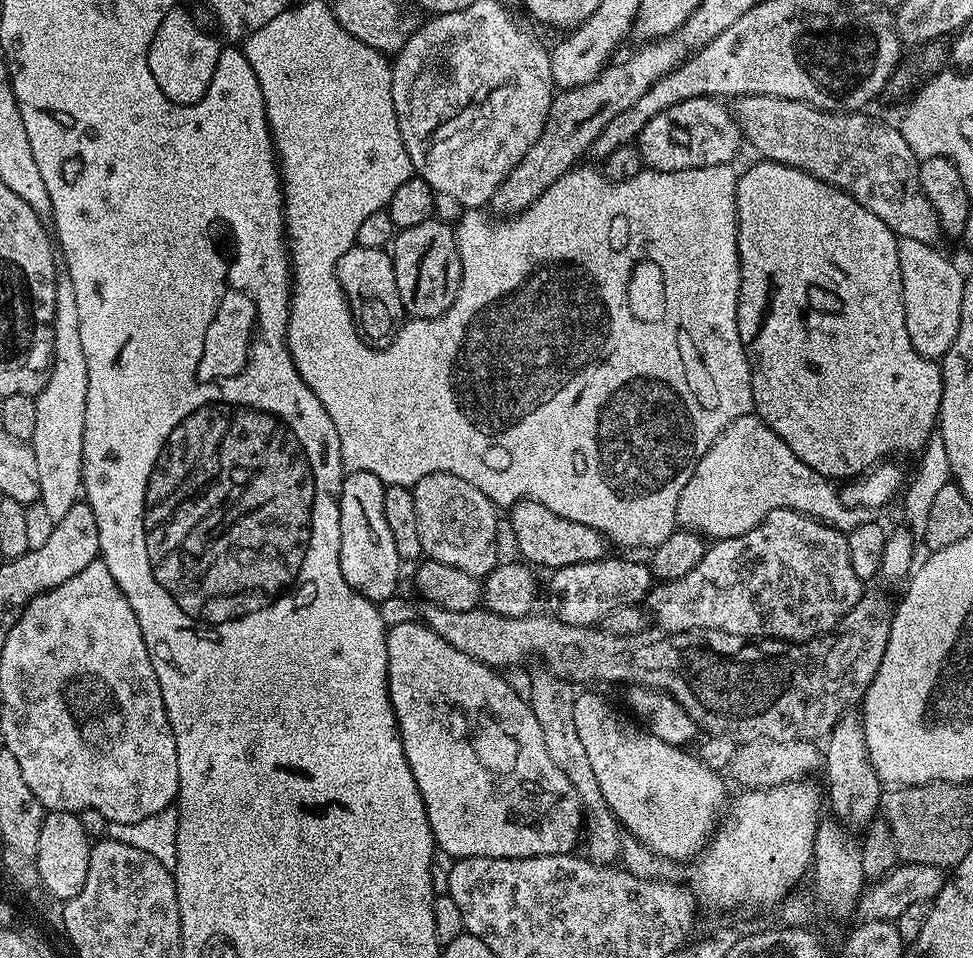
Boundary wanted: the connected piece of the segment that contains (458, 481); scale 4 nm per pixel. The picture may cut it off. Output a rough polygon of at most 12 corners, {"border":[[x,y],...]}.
{"border":[[449,472],[412,488],[429,560],[496,569],[496,512]]}

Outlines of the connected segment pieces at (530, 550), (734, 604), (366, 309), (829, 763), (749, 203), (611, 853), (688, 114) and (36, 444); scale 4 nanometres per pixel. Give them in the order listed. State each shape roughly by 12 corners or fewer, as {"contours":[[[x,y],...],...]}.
{"contours":[[[537,500],[511,505],[512,540],[547,570],[603,560],[609,541]],[[770,510],[653,583],[668,634],[803,642],[850,614],[847,535]],[[353,246],[336,277],[352,323],[387,341],[406,316],[391,255]],[[859,715],[826,737],[822,773],[835,815],[863,830],[882,781]],[[757,159],[736,181],[755,415],[818,474],[920,454],[940,364],[898,237]],[[547,670],[528,684],[550,759],[578,790],[582,848],[612,866],[622,825],[574,727],[577,689]],[[719,99],[654,114],[638,137],[654,172],[732,164],[742,133]],[[57,275],[52,363],[30,442],[54,521],[82,496],[86,354]]]}

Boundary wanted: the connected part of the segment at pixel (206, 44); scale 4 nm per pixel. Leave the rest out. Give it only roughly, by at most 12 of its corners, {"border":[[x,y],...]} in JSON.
{"border":[[177,6],[147,51],[154,82],[197,104],[222,47]]}

